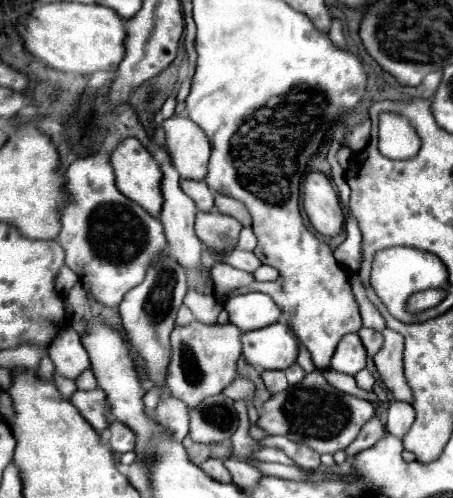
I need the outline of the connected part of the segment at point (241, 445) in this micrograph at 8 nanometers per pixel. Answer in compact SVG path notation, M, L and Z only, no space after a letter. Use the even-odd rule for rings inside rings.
M237 401L234 403L234 408L238 412L239 425L236 430L236 434L232 436L232 444L234 444L234 458L240 458L244 460L246 456L250 456L254 450L258 450L258 442L252 440L248 436L248 424L249 418L247 414L247 405L243 401Z

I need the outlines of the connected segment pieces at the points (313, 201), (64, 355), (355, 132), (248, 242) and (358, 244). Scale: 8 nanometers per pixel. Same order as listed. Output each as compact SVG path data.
M312 172L304 180L304 210L316 232L322 236L338 236L344 226L344 214L338 194L322 172Z
M66 326L56 334L56 340L52 340L48 346L48 356L56 366L56 374L70 380L76 380L76 376L80 376L80 370L90 368L88 354L80 344L78 332L72 326Z
M370 120L354 126L350 132L346 132L346 146L354 152L366 148L368 144L368 132L370 132Z
M242 228L238 248L242 248L242 250L254 250L256 248L256 236L254 236L252 228Z
M350 214L346 216L346 234L346 240L338 246L338 250L334 250L334 258L342 266L346 266L346 270L358 272L362 264L362 234L356 220Z

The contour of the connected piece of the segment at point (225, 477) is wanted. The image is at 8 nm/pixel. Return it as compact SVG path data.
M208 458L202 466L200 466L210 478L218 480L218 482L230 482L230 472L226 470L226 466L222 464L222 460L218 458Z

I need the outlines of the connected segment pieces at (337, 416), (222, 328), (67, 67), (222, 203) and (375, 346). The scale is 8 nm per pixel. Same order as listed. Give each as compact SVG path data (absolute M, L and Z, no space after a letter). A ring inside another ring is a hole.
M314 370L306 374L300 384L288 386L284 392L274 394L268 402L264 402L256 424L266 434L288 436L292 442L306 444L320 454L334 454L336 450L348 448L348 444L356 440L360 428L374 416L376 408L372 402L350 394L334 392L334 388L326 382L322 372ZM312 408L314 412L308 412Z
M192 320L186 326L176 324L170 334L172 356L166 372L166 388L172 396L196 408L204 398L220 394L236 378L236 362L240 358L240 328L232 322L202 324Z
M82 2L40 4L28 12L24 26L24 48L60 72L92 74L98 70L116 70L124 58L124 20L104 6Z
M216 194L216 206L214 206L216 212L222 212L222 214L228 214L228 216L234 216L242 226L250 226L250 212L246 210L246 206L232 198L232 196L224 196L224 194Z
M360 328L360 338L362 338L362 342L364 342L364 346L366 346L366 352L368 352L368 356L372 358L380 348L382 348L382 342L384 342L384 338L382 338L382 334L380 332L376 332L376 330L370 330L370 328Z

